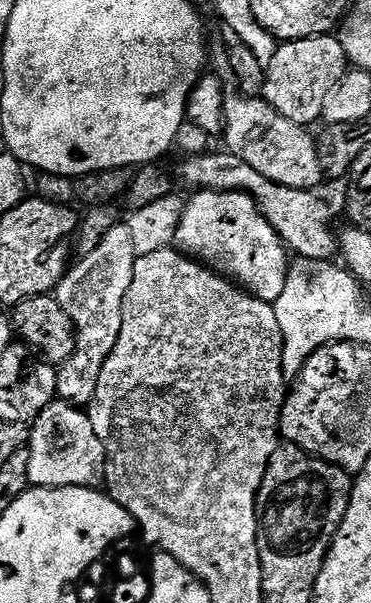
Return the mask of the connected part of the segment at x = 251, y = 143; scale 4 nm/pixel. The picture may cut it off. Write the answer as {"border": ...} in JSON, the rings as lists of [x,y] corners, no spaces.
{"border":[[[212,41],[209,46],[210,69],[224,83],[224,129],[222,139],[227,140],[226,149],[245,164],[261,172],[268,180],[285,184],[298,190],[315,190],[325,182],[323,165],[319,159],[316,139],[311,130],[299,126],[293,120],[281,116],[262,96],[251,97],[240,93],[236,86],[233,68],[230,67],[228,47]]]}

